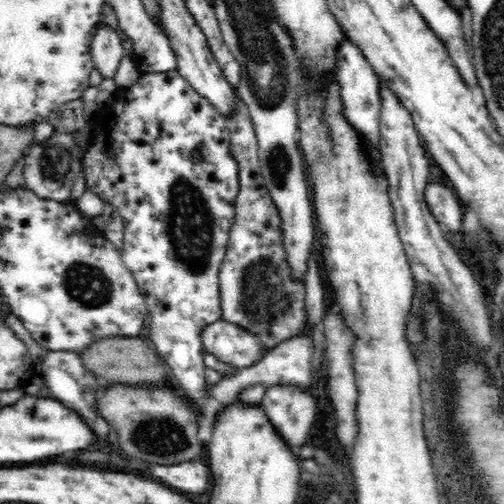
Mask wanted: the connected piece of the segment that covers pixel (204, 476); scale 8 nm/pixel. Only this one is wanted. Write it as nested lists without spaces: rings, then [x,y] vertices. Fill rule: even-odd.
[[[182,461],[178,464],[154,464],[146,463],[150,476],[160,478],[166,486],[178,488],[182,492],[207,492],[208,490],[208,466],[200,461]]]

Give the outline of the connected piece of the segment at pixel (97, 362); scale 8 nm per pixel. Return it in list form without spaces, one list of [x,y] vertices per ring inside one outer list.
[[[139,336],[136,338],[99,338],[92,346],[80,350],[78,356],[85,369],[94,373],[103,383],[155,383],[170,380],[166,374],[166,364],[160,356],[154,362],[154,349],[150,348]]]

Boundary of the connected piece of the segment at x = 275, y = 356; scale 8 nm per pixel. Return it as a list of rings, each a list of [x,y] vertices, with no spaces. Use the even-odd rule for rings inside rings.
[[[310,333],[296,335],[289,341],[284,341],[276,347],[271,348],[266,354],[255,364],[248,368],[241,368],[235,374],[222,378],[218,383],[212,385],[210,394],[216,397],[218,402],[225,405],[231,404],[237,394],[246,387],[260,383],[265,388],[281,384],[282,386],[295,386],[300,390],[310,388],[312,380],[312,355],[314,345],[310,339]]]

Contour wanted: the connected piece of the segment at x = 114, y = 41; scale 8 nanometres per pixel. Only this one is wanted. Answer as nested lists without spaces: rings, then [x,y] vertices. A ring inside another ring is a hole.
[[[99,21],[91,42],[91,55],[94,68],[98,68],[102,78],[112,78],[125,51],[118,32],[112,26]]]

